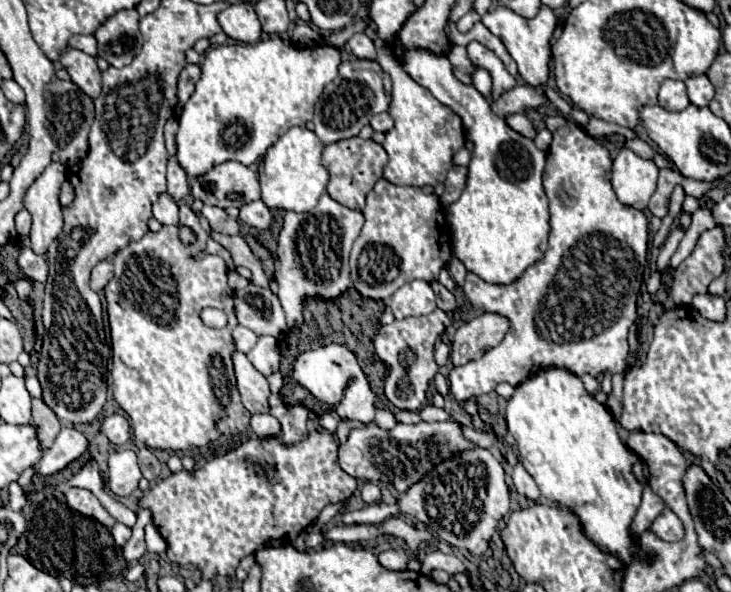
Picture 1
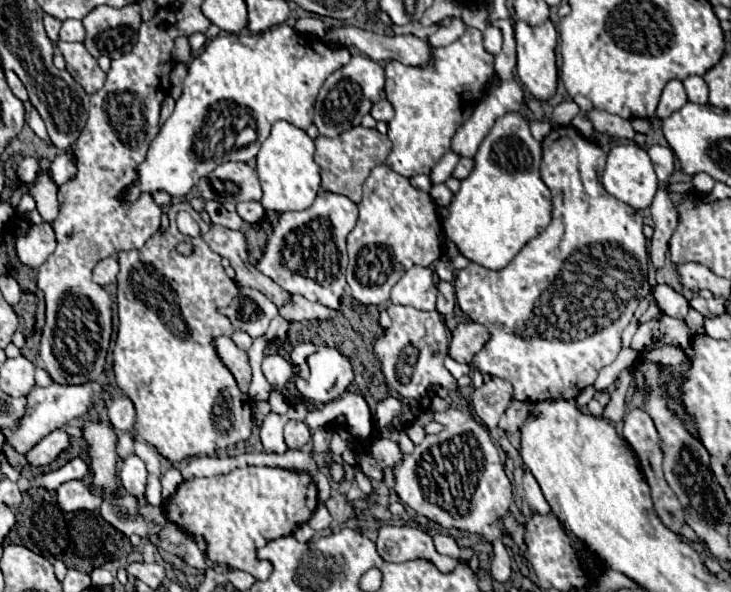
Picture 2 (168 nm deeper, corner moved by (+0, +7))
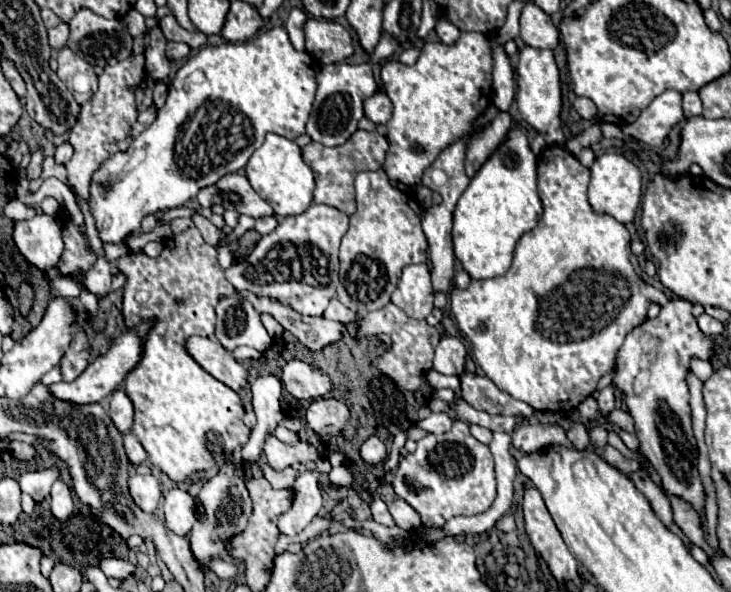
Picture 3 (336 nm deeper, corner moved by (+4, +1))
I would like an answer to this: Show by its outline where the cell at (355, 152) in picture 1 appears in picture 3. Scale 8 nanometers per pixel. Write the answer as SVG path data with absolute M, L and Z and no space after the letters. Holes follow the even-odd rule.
M357 129L343 145L337 147L325 147L321 143L309 143L305 145L303 151L303 161L313 169L315 173L315 193L313 201L315 203L325 203L333 205L339 211L351 215L355 211L355 175L361 171L377 171L385 163L387 155L387 139L379 135L377 131L369 133L363 129Z

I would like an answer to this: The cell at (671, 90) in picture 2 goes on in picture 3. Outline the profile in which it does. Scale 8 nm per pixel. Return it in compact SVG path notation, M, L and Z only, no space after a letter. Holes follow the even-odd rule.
M665 91L653 99L653 103L639 115L637 121L623 127L623 133L635 137L637 141L659 147L673 125L683 121L683 109L681 109L681 93L679 91Z

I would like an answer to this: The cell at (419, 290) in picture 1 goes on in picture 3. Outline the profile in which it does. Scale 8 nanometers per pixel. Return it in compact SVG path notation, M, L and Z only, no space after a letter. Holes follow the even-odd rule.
M425 263L405 267L397 289L391 293L391 303L413 319L425 319L433 311L433 287Z

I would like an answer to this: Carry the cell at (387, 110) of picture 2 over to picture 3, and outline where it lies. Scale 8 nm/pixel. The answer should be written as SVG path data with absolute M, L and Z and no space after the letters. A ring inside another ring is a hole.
M377 91L373 99L365 101L365 117L371 119L373 123L387 123L391 119L391 111L393 111L393 103L383 91Z

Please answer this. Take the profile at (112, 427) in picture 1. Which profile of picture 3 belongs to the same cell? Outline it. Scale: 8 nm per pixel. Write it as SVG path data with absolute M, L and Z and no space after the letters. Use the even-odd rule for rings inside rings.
M119 389L119 391L113 393L109 417L121 433L127 433L131 429L131 425L133 425L133 405L131 405L131 399L125 395L125 391Z

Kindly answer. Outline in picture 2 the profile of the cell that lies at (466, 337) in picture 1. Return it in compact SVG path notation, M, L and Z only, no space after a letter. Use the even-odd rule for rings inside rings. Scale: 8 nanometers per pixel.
M461 323L457 329L451 333L451 343L449 343L449 357L459 361L459 363L471 363L475 353L481 351L485 341L489 339L489 333L483 325L479 323Z

